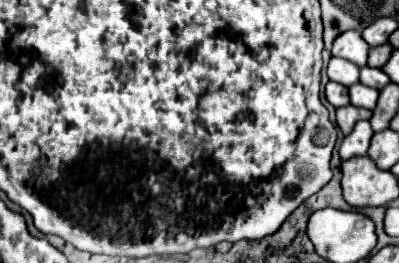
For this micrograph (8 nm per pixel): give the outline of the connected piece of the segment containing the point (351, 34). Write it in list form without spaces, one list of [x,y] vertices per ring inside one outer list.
[[[344,31],[342,35],[336,37],[334,47],[332,47],[332,55],[334,57],[342,57],[348,59],[352,63],[356,63],[358,67],[366,65],[368,59],[368,43],[362,39],[360,31]]]

